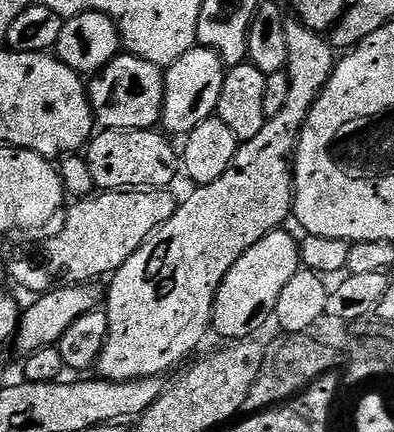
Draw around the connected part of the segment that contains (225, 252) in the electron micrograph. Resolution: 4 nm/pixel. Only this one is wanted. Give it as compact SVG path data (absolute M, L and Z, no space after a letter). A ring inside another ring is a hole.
M296 20L286 21L285 31L289 53L289 87L283 109L266 121L259 136L238 145L227 172L223 172L219 180L206 186L197 186L194 194L178 205L175 216L171 216L167 224L157 229L137 249L135 256L128 258L117 273L112 275L109 303L103 306L109 321L109 335L96 365L104 381L126 382L136 378L156 378L168 375L168 370L175 369L204 340L205 333L210 333L213 305L227 272L231 272L243 252L259 244L259 240L263 240L263 236L272 230L284 227L285 217L288 219L292 215L293 152L297 149L301 129L315 100L333 74L335 50L322 35Z

